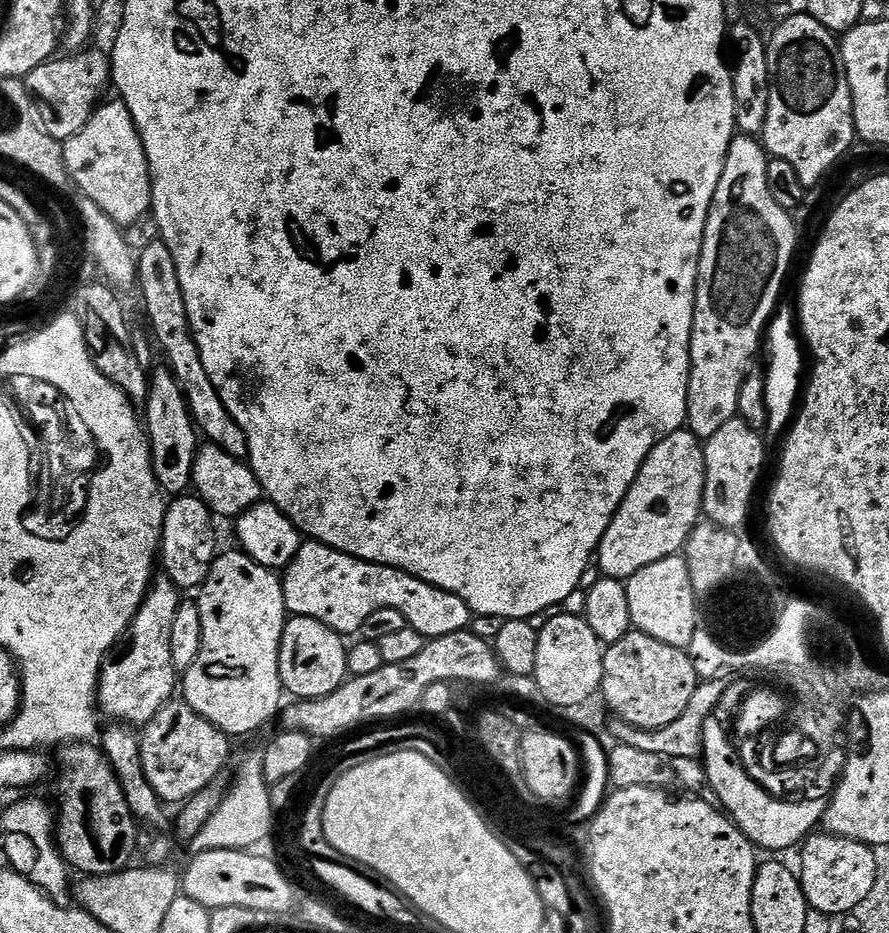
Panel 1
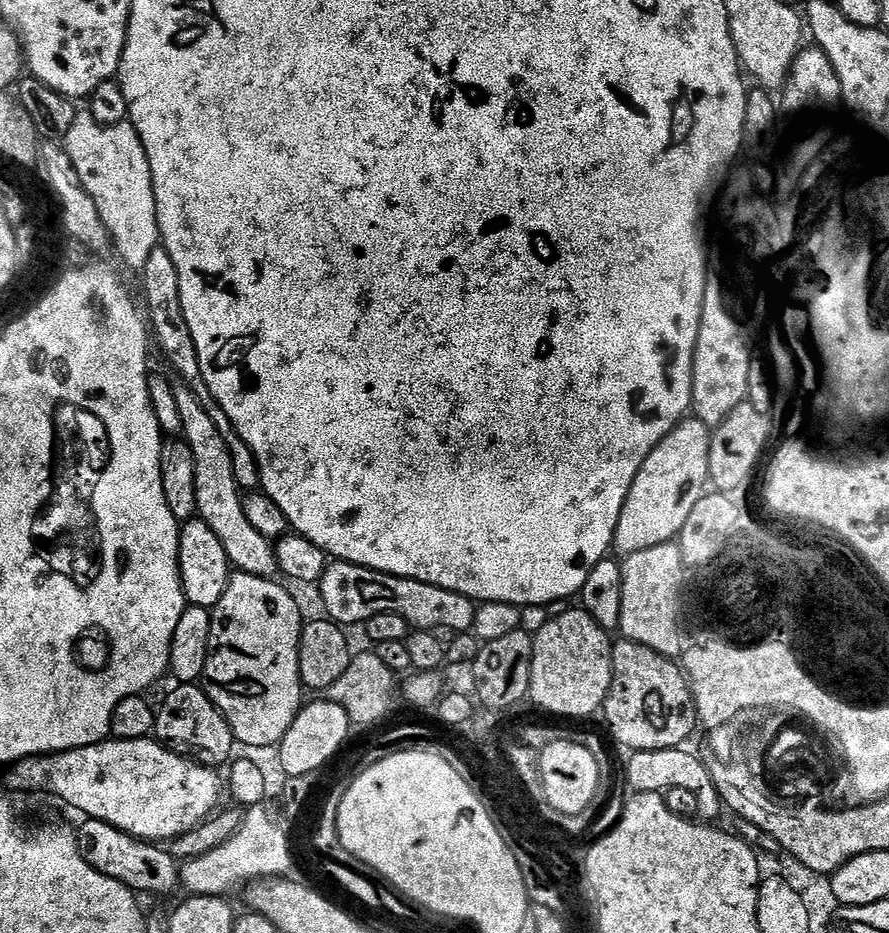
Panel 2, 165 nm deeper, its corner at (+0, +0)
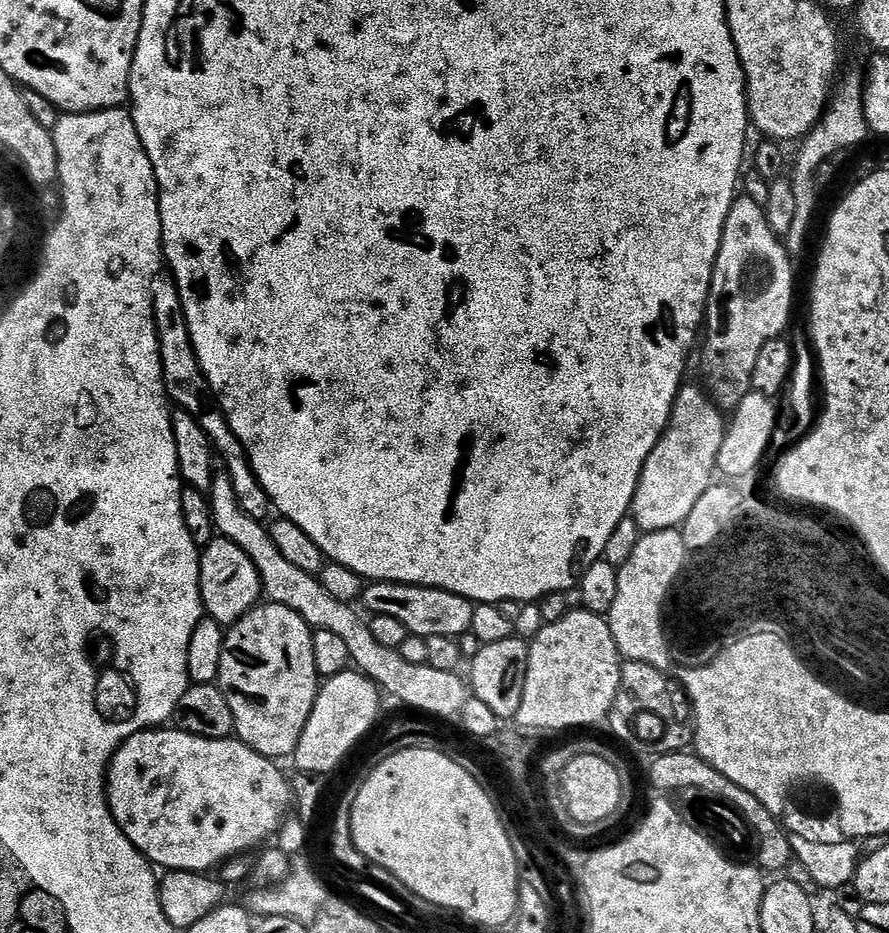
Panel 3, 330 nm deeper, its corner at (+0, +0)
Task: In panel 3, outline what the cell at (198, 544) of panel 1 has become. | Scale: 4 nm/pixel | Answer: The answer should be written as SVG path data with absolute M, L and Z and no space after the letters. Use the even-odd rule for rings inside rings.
M217 535L200 553L200 593L207 619L231 626L261 603L260 575L246 553L225 536Z

